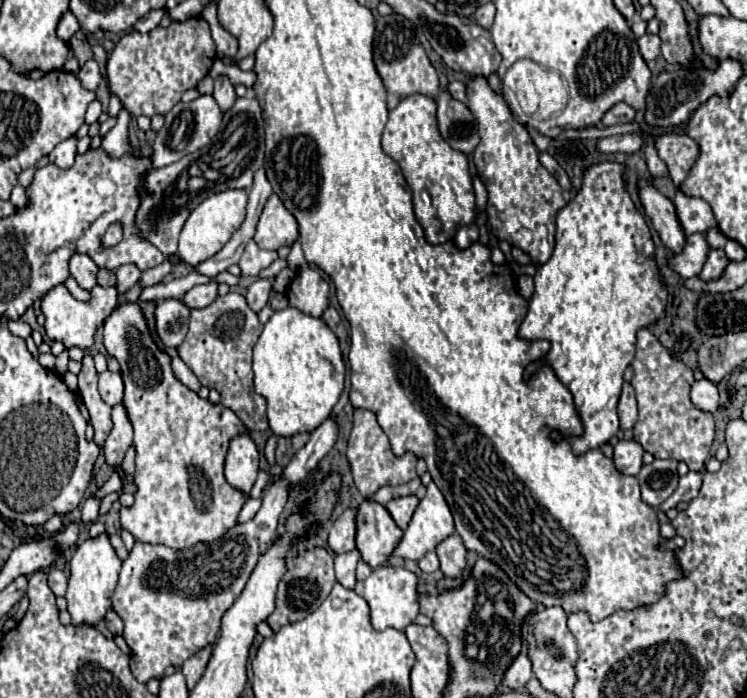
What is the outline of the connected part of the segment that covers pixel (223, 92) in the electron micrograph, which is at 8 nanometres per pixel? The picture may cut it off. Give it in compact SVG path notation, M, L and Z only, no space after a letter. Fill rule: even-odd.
M217 76L217 78L215 78L213 98L215 98L215 102L221 106L221 112L227 112L229 106L233 106L233 102L237 100L235 88L231 86L231 82L229 82L225 76Z

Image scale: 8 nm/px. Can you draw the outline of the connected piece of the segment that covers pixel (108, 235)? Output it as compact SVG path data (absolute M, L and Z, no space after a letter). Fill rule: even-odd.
M115 222L113 226L109 226L109 228L107 228L103 242L105 242L105 244L117 244L117 242L121 242L121 238L123 238L121 224L119 224L119 222Z

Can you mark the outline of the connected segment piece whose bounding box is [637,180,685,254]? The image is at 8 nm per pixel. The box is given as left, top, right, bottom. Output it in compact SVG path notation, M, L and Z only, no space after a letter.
M639 180L637 190L639 190L641 206L645 208L645 214L651 218L653 228L661 236L663 244L675 254L681 252L681 248L685 246L685 234L679 226L673 202L647 180Z

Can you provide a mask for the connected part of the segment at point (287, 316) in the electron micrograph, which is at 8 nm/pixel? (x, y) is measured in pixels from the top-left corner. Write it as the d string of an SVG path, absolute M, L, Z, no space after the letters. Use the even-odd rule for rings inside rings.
M297 308L277 310L265 324L255 348L253 348L253 370L255 370L255 392L267 400L267 418L273 434L291 438L293 434L313 432L333 410L345 380L345 364L339 350L337 336L321 318L307 316Z

